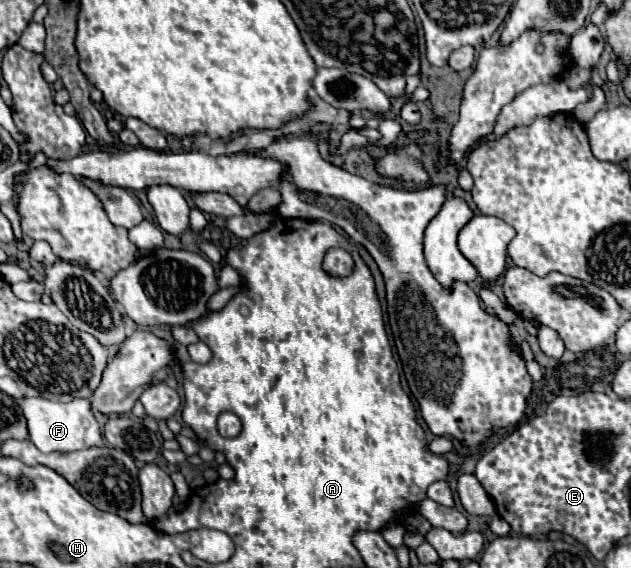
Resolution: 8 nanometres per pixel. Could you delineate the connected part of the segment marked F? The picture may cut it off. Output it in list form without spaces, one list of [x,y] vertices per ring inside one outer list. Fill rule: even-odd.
[[[22,398],[20,408],[28,422],[28,432],[32,444],[40,452],[74,452],[90,446],[102,446],[100,426],[92,414],[90,400],[70,400],[70,402],[52,402],[46,398]]]

